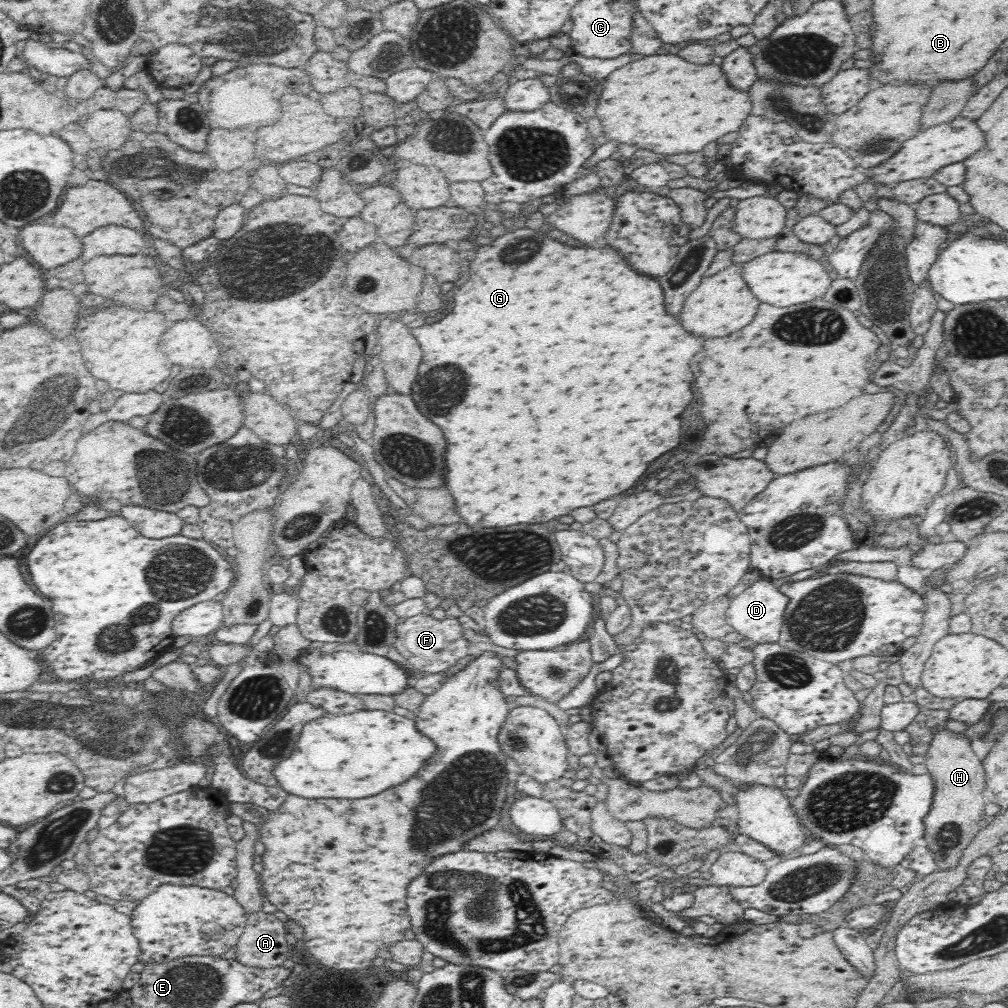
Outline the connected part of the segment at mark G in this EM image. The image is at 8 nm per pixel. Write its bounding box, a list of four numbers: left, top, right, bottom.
[412,240,704,528]

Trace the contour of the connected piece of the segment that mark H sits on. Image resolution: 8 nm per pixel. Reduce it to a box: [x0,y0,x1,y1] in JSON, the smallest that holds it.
[922,728,988,872]

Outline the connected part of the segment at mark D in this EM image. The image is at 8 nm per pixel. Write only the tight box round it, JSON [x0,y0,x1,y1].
[725,578,788,645]

